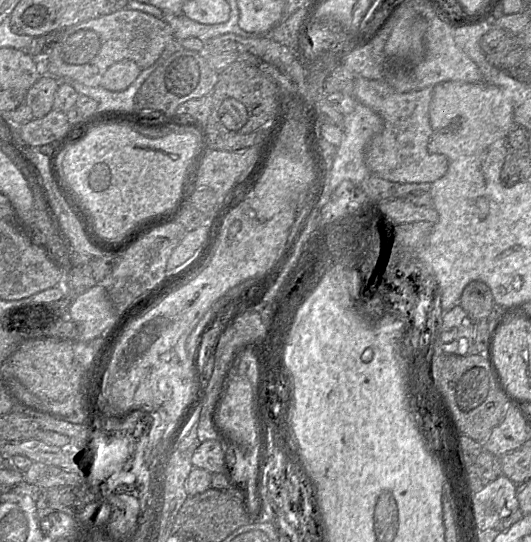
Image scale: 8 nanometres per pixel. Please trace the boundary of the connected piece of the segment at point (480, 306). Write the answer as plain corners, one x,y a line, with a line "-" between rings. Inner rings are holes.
471,281
462,292
460,306
476,322
487,319
494,306
491,290
482,281

